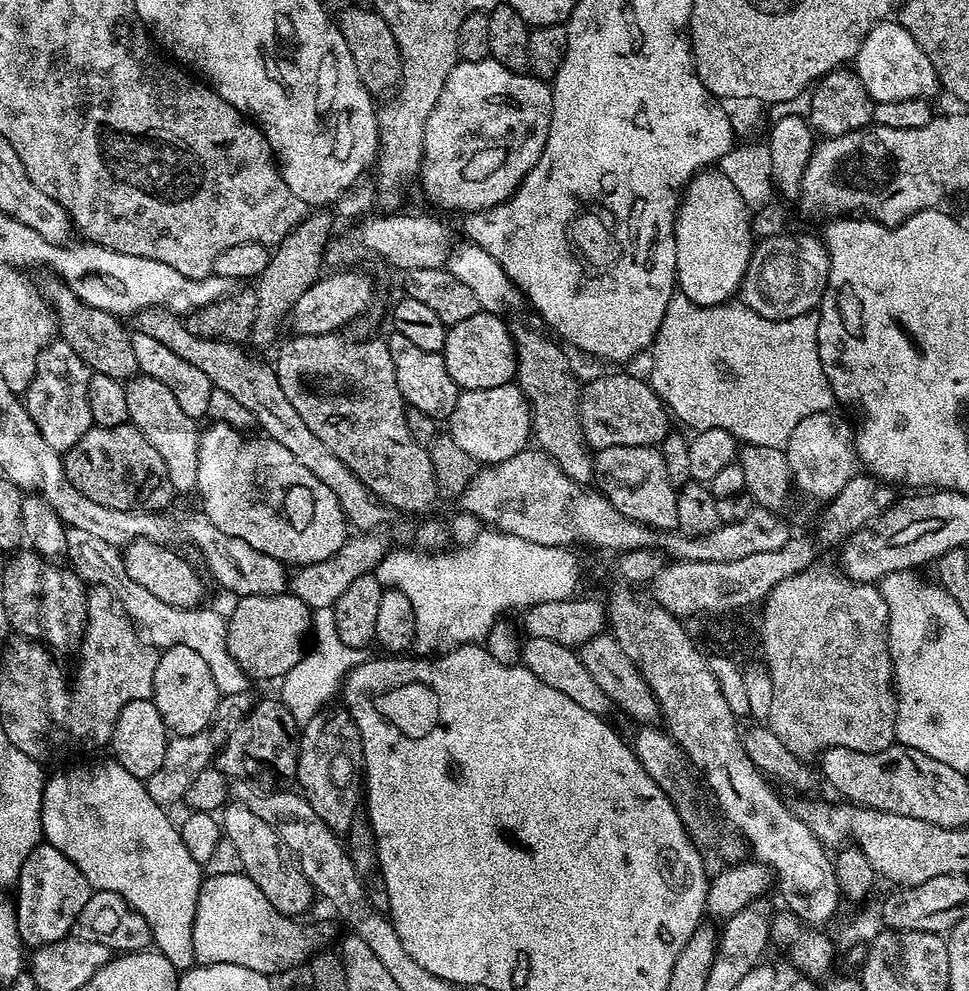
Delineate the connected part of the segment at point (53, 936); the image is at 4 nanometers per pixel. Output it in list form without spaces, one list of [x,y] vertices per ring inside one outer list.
[[[47,842],[36,845],[36,849],[22,862],[20,877],[14,885],[14,903],[18,918],[18,934],[22,942],[32,950],[44,944],[53,944],[65,939],[75,929],[78,914],[82,914],[82,906],[92,896],[94,889],[87,878],[54,846]]]

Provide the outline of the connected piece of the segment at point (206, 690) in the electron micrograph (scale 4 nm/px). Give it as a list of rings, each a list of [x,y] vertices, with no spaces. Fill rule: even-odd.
[[[174,646],[160,652],[150,699],[172,736],[193,736],[204,732],[207,724],[217,719],[220,698],[206,662],[197,652],[190,650],[190,646]]]

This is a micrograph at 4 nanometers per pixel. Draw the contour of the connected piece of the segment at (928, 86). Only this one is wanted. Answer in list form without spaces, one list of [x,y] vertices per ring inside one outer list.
[[[892,18],[875,24],[866,34],[854,57],[854,71],[876,104],[932,98],[940,88],[940,78],[930,66],[930,58],[922,54],[922,46],[910,38],[910,30]]]

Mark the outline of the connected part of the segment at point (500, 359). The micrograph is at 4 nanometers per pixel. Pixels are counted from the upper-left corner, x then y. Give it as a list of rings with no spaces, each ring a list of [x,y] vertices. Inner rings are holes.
[[[481,310],[448,328],[442,355],[450,378],[454,378],[461,390],[490,390],[494,386],[513,383],[516,344],[512,340],[511,327],[507,323],[504,325],[504,320],[503,315]]]

